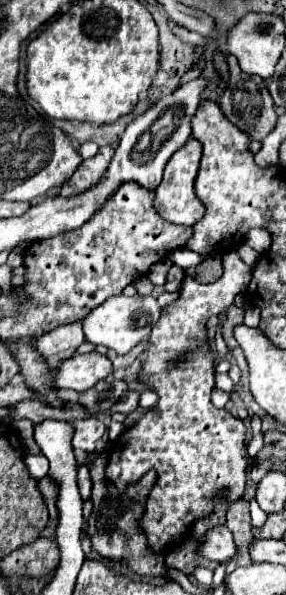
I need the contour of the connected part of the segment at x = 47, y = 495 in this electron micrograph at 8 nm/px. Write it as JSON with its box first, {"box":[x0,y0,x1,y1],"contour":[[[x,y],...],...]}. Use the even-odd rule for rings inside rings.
{"box":[37,478,57,520],"contour":[[[41,478],[41,480],[37,480],[37,490],[49,510],[49,518],[57,520],[57,508],[53,502],[53,498],[57,496],[57,486],[53,486],[53,482],[49,482],[49,478]]]}

